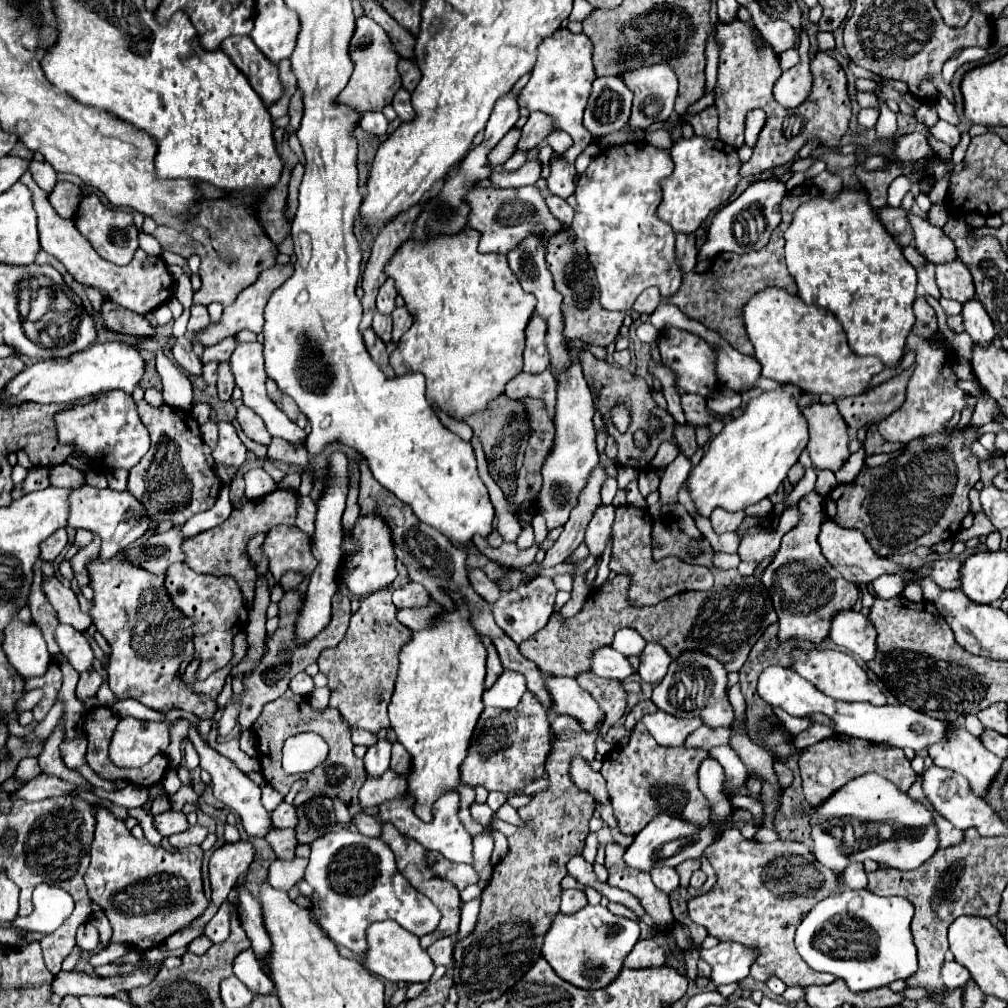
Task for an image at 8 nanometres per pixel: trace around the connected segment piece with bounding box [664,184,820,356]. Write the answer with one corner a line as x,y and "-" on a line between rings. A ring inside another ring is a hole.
802,184
794,190
790,190
782,202
782,222
772,232
766,248
762,248
758,252
748,252
748,254
718,254
710,262
710,268
704,274
688,272
684,282
682,282
680,292
674,298
664,298
664,302
676,304
686,316
690,316
690,318
702,322
704,326
708,326
710,330
722,334
732,344
732,348
740,350
742,354
754,356
752,354
752,342
750,342
748,334
744,334
744,320
742,320
744,302
748,302
748,298
752,298
752,294
758,294
760,290
764,290
768,286
782,288
790,294
798,292
796,282
790,276
786,262
784,262
784,232
792,222
794,210
802,202
816,198
818,194
820,194
820,190
814,184

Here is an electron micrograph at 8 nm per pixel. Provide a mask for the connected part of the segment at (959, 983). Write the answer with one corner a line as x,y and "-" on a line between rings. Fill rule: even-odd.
946,962
941,970
941,977
948,988
960,988
970,979
970,973
958,962

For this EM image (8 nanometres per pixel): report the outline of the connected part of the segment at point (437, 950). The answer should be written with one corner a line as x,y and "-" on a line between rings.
440,938
436,940
430,948
428,948
428,954
430,958
436,962
436,966
448,966
450,960
452,960
452,948
454,948
454,942
452,938

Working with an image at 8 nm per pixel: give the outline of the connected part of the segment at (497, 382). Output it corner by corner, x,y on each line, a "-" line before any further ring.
472,228
468,230
460,230
460,234
452,234
452,238
432,238
432,242
412,242
412,238
408,242
404,242
400,246
400,250
396,250
396,254
390,258
390,262
384,268
384,274
388,278
392,278
396,282
396,290
398,294
404,298
406,308
410,310
410,314
414,316
414,326
400,338
400,342
396,344
396,350
390,356
390,364
394,368
396,374
406,374
406,372
422,372
426,376
426,398
430,402
438,402
440,408
446,414
454,414
458,420
464,418
466,414
484,410
486,404
490,400
494,400
496,396
500,396
504,392
504,386
508,380
512,380
516,374
522,372
522,352
524,352
524,328
532,316
532,310
536,306
536,298
532,298
532,294
524,292
518,278
514,276
514,272
508,268
506,256
504,254
480,254
478,252
478,240
480,234

